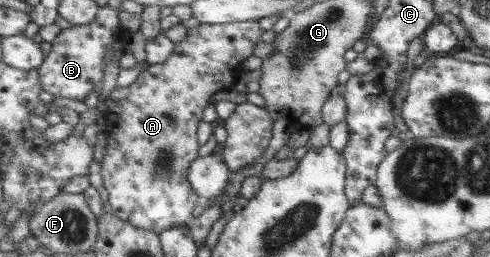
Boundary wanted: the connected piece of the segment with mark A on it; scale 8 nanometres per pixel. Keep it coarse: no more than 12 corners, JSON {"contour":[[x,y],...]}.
{"contour":[[256,21],[192,23],[105,104],[112,212],[162,233],[208,99],[237,83]]}

